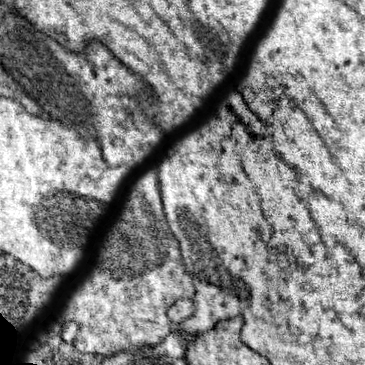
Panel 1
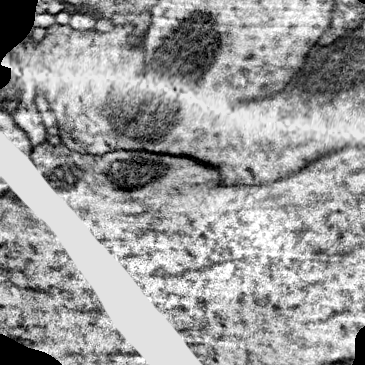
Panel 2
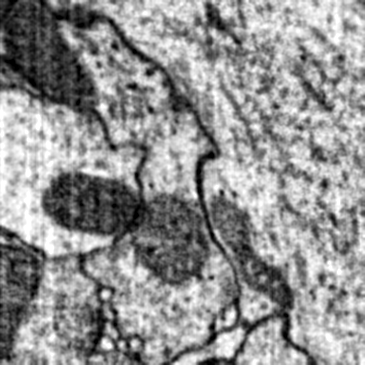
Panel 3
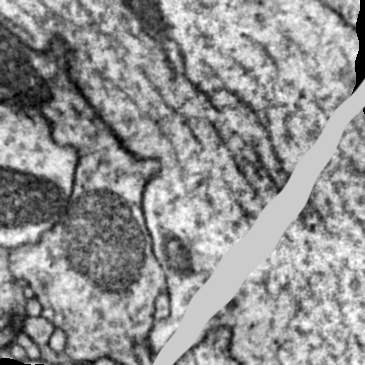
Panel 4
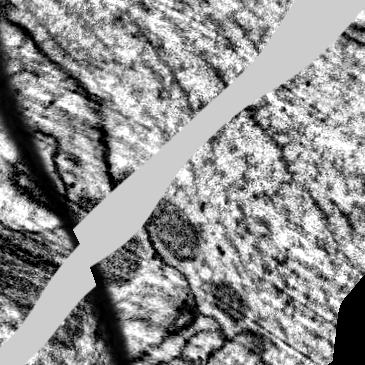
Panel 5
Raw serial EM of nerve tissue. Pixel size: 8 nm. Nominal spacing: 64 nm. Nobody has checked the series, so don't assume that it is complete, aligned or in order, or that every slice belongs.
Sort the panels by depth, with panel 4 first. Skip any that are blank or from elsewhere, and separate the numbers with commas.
4, 1, 3, 2, 5

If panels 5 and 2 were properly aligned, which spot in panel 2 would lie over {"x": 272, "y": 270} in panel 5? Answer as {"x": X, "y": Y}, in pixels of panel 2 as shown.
{"x": 39, "y": 252}

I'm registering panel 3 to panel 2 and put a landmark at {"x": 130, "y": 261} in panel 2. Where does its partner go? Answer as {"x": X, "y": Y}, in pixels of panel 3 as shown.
{"x": 318, "y": 185}

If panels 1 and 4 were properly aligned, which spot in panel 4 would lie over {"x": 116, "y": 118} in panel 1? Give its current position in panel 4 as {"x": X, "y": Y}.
{"x": 65, "y": 97}

